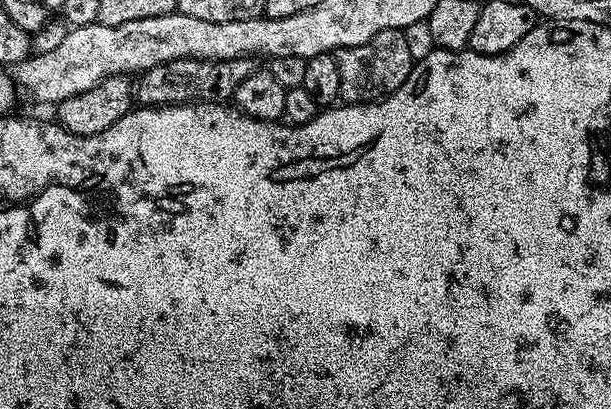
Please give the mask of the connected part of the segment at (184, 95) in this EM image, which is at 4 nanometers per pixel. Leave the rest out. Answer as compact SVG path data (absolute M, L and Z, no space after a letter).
M196 57L173 59L138 74L133 97L140 106L182 105L184 103L227 103L234 98L235 88L242 83L239 61L198 61Z

